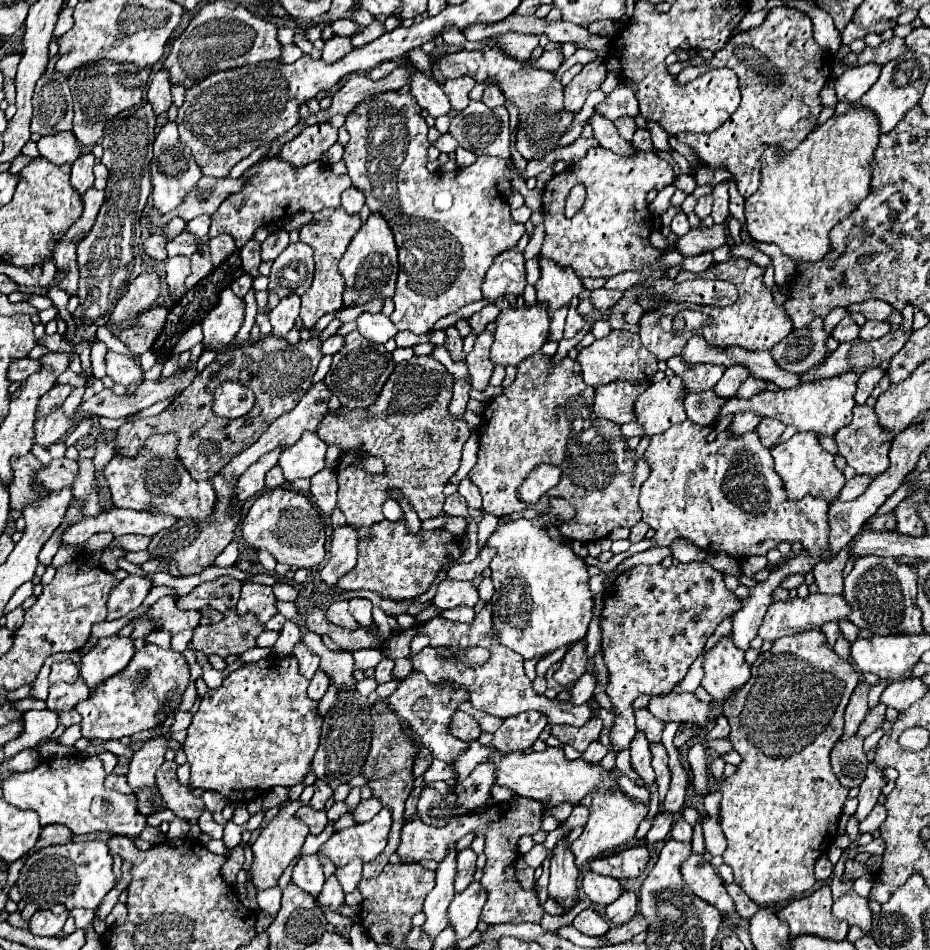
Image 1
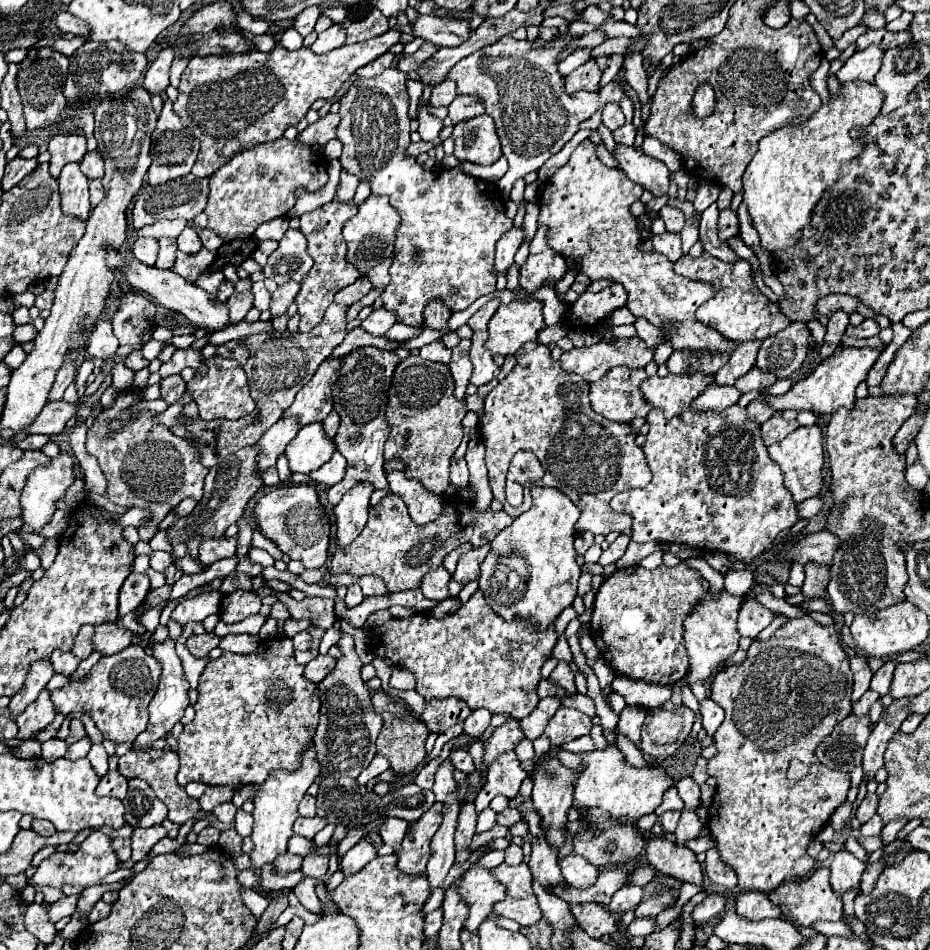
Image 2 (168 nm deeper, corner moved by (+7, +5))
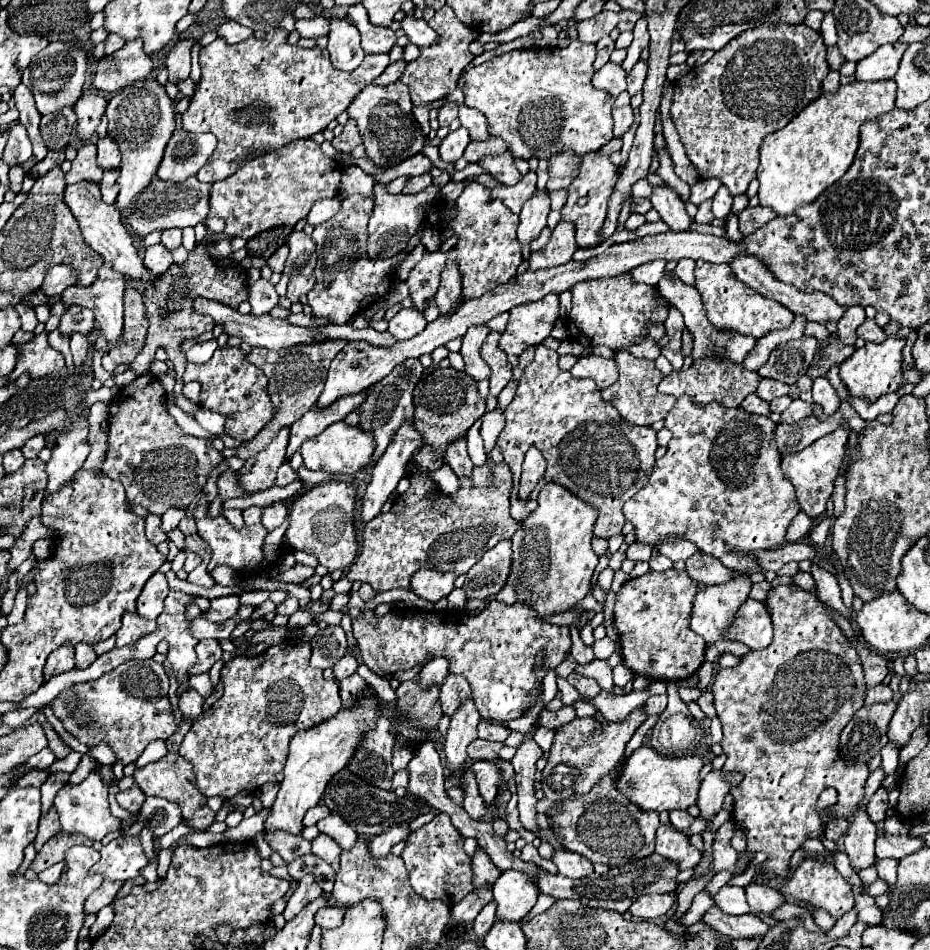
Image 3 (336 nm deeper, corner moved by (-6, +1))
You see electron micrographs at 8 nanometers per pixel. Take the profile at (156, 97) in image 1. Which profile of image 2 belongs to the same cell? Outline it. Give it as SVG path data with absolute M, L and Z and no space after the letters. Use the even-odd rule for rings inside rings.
M162 49L156 61L148 67L144 75L144 87L148 93L162 93L170 85L170 65L172 65L174 53L172 49Z

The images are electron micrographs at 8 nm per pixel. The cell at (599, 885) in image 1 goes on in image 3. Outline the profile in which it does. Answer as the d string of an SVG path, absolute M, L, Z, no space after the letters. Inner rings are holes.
M557 851L557 855L553 855L553 863L561 875L571 879L583 879L593 873L593 863L573 851Z

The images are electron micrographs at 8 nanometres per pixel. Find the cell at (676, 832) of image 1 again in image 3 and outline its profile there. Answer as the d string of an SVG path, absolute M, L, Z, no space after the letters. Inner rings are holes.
M671 811L669 817L671 817L671 825L679 831L689 831L689 827L693 823L693 817L687 811Z

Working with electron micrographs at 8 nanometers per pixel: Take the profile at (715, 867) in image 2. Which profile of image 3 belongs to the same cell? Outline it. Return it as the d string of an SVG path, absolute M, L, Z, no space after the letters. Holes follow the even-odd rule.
M727 821L719 827L719 833L717 833L717 839L713 843L713 869L719 873L719 871L729 871L729 873L743 873L739 871L737 867L737 859L739 859L739 853L731 847L729 839L733 837L733 823Z

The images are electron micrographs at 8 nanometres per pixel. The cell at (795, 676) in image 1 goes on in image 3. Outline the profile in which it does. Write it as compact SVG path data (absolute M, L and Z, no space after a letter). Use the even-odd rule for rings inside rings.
M775 587L767 597L767 609L775 627L771 645L741 657L741 663L733 669L719 669L711 691L715 695L717 717L723 725L721 747L727 755L721 773L743 775L741 783L731 787L735 799L731 821L747 835L747 851L763 851L767 855L761 871L787 879L791 853L811 837L825 837L825 821L829 817L847 819L863 801L863 785L869 769L867 765L847 765L837 755L837 743L841 729L863 707L867 687L855 647L813 593L801 587ZM831 785L837 789L837 803L829 813L819 815L819 795Z

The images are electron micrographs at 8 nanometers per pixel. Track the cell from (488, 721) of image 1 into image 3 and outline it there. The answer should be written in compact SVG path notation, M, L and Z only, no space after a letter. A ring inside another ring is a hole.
M487 721L479 723L479 737L481 739L489 739L489 741L505 741L509 735L509 729L501 727L501 725L491 725Z

